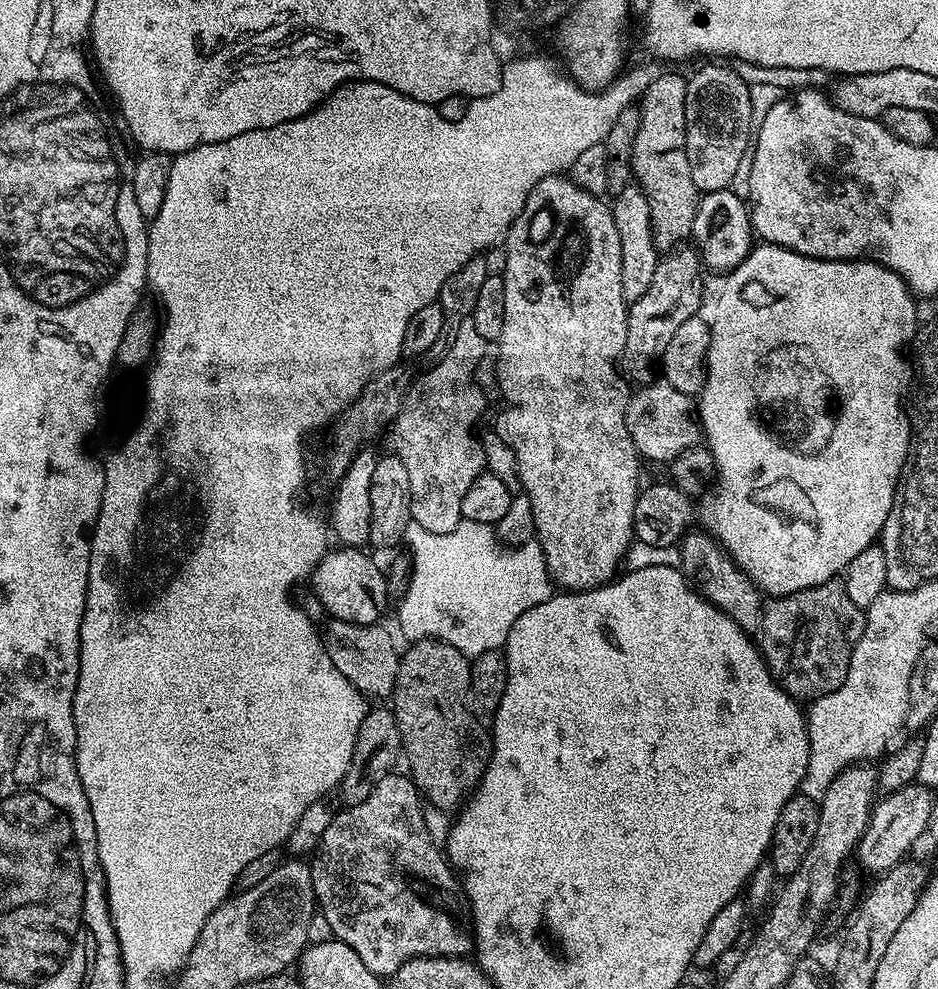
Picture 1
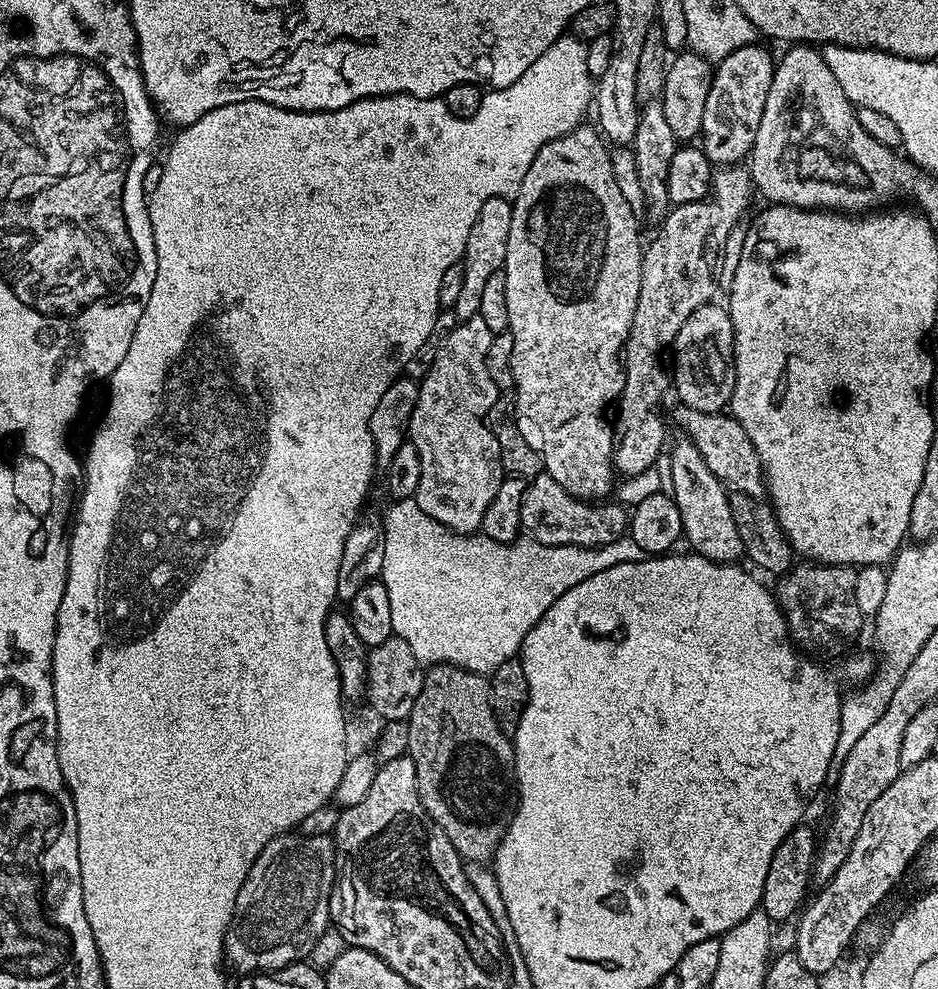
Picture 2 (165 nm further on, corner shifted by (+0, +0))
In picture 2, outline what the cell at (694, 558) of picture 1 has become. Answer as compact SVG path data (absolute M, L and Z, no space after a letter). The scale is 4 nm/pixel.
M686 438L681 439L681 444L676 444L672 448L672 461L668 464L668 476L672 479L672 489L670 495L672 501L678 506L678 514L682 518L684 527L682 536L686 541L687 547L698 556L705 556L711 560L721 562L736 562L744 556L744 547L742 538L738 534L738 526L734 526L734 514L730 514L730 502L728 501L728 492L726 491L720 479L706 466L702 454Z

